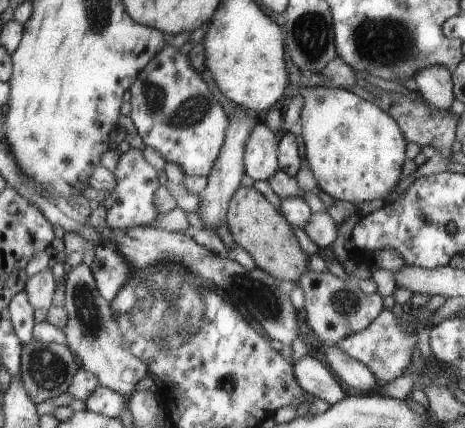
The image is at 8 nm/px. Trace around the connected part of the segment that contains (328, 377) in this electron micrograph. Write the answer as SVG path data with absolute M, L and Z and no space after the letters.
M313 353L302 356L295 364L296 380L310 396L331 405L346 397L336 375L330 372L324 361L317 360Z

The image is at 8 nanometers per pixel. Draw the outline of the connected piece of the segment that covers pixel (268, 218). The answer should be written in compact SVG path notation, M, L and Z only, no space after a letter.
M254 186L236 189L229 202L225 223L230 228L234 243L247 250L262 272L280 280L297 282L309 270L310 255L315 249L307 252L300 248L297 234L284 220L280 210L270 202L270 198L266 200L258 190L254 190Z

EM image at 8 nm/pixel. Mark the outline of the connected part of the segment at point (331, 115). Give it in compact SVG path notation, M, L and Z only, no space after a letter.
M303 81L302 142L318 187L335 200L358 203L382 199L396 188L406 160L406 137L398 121L348 89Z

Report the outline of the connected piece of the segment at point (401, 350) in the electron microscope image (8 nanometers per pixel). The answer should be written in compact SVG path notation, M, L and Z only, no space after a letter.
M427 306L412 307L411 316L402 314L396 318L393 310L384 309L384 312L375 319L370 327L362 332L351 334L342 343L336 344L336 348L344 350L353 359L362 362L368 370L371 370L382 384L392 383L400 378L412 361L413 353L418 348L417 323L429 326L428 323L434 317L438 308L434 312L427 309Z

